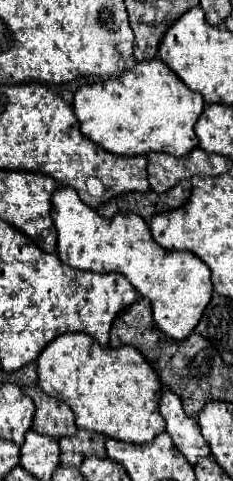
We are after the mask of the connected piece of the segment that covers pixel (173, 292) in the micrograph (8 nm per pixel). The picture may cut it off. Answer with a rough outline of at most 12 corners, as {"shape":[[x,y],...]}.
{"shape":[[55,191],[57,255],[125,275],[153,319],[185,339],[213,295],[189,251],[151,239],[139,215],[103,219]]}

